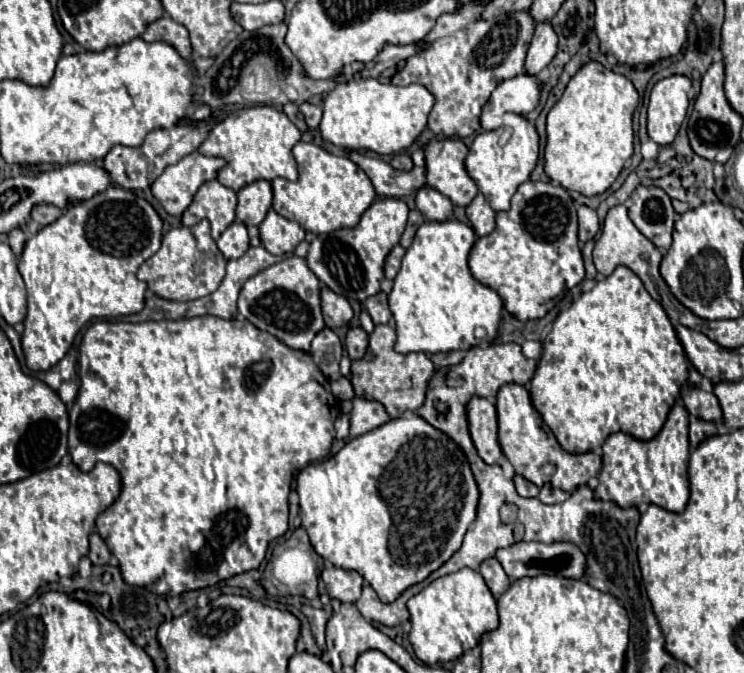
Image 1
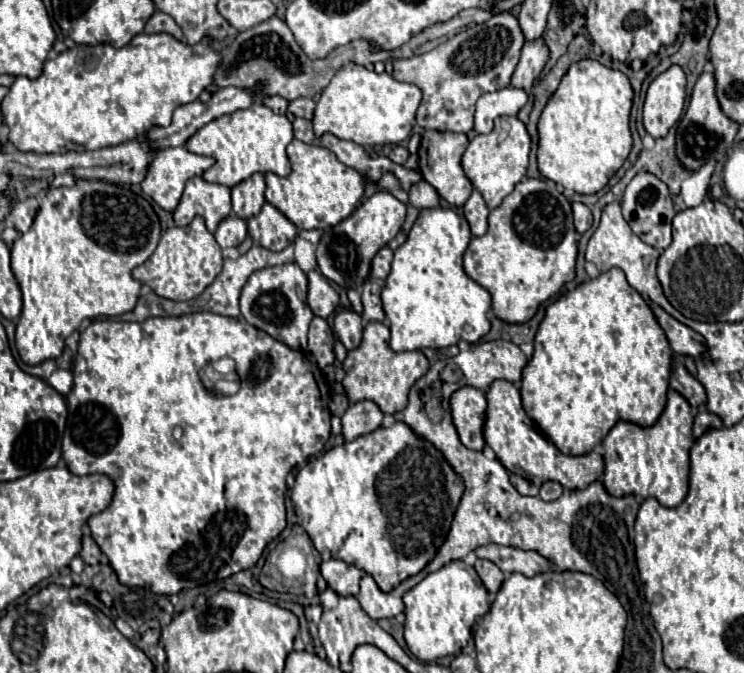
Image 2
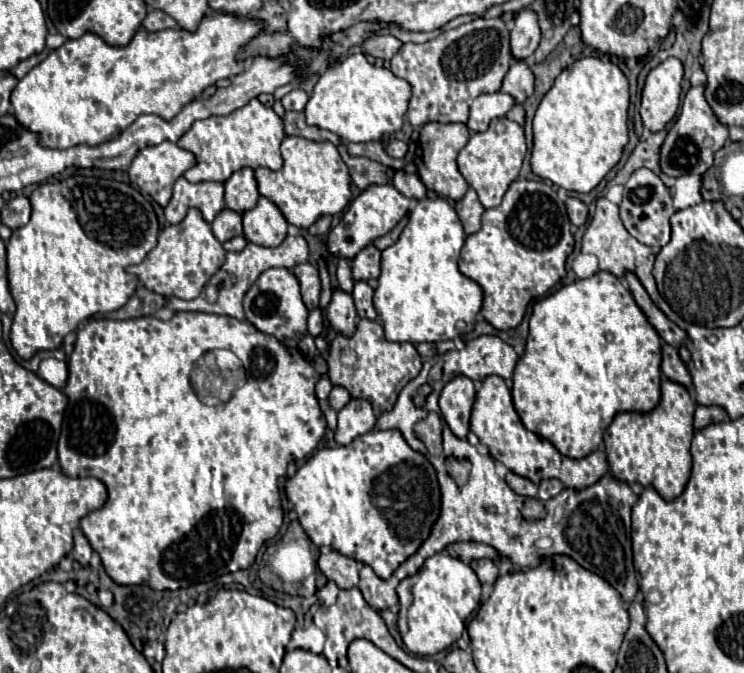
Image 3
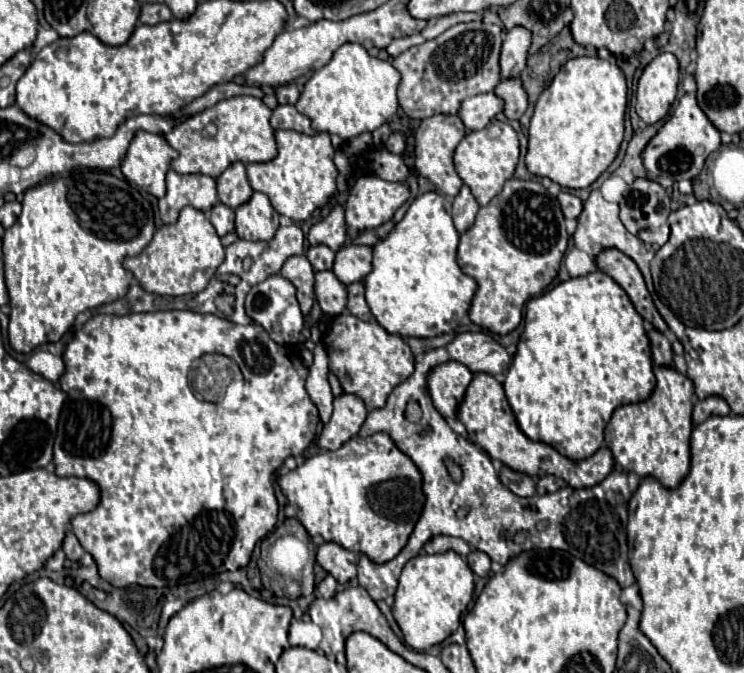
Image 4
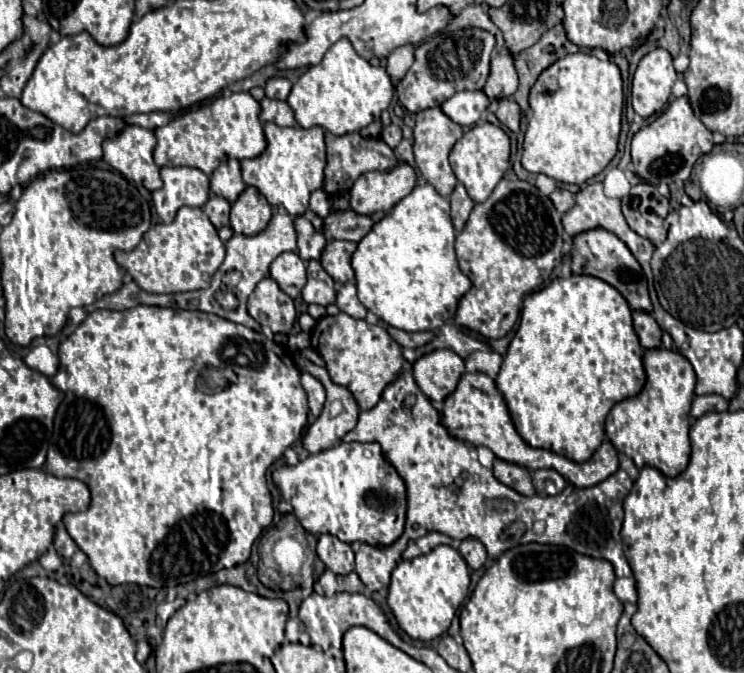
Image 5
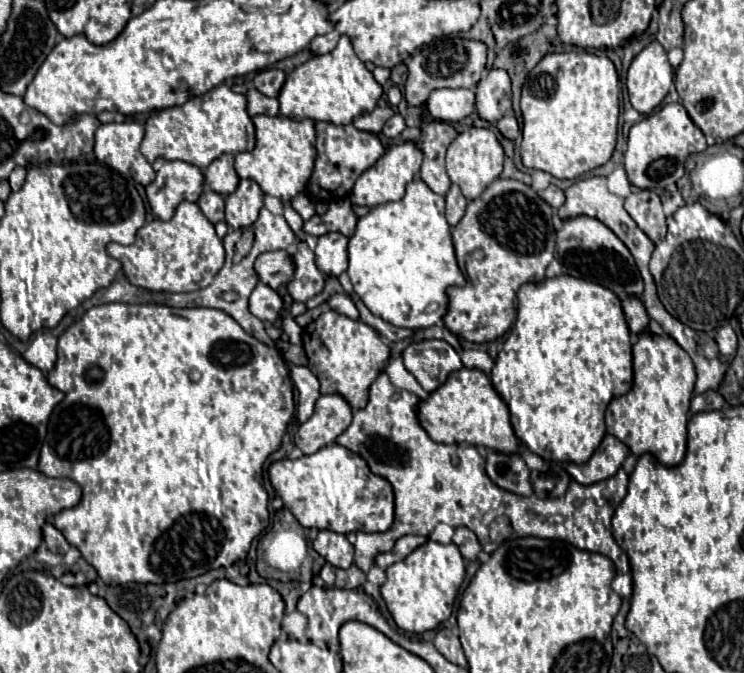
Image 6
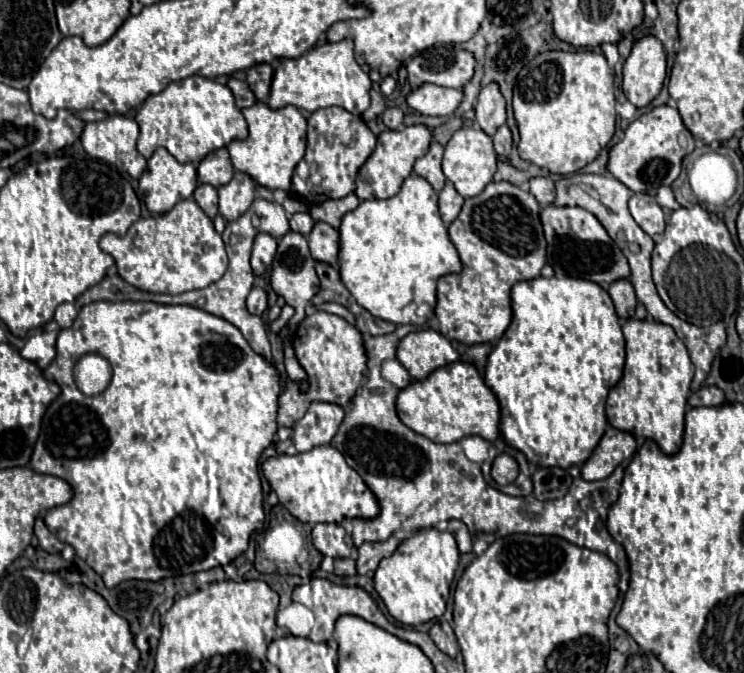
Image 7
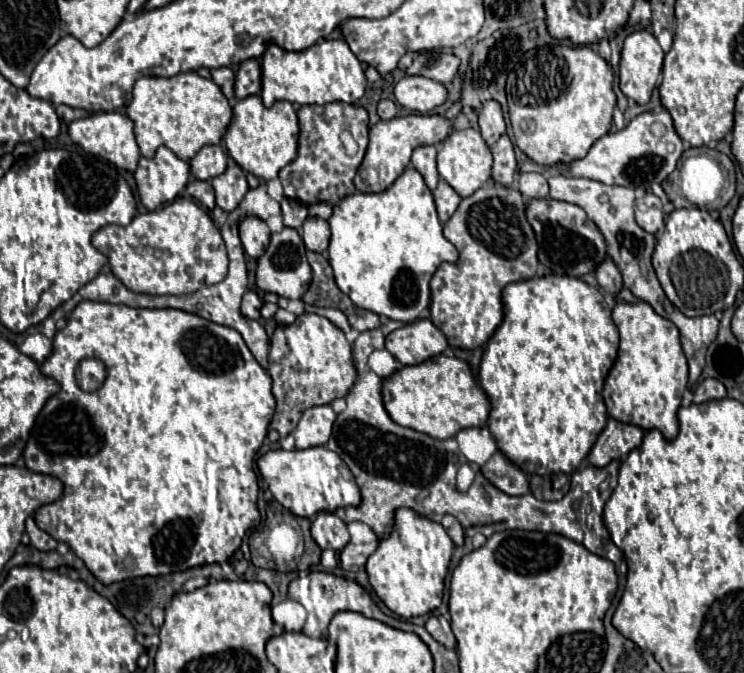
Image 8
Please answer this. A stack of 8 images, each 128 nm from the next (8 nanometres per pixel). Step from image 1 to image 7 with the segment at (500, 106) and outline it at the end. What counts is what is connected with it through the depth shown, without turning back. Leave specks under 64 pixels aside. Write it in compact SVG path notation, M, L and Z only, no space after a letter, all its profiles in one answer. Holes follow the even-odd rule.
M420 86L408 94L408 104L424 116L452 116L462 104L464 92L442 86Z

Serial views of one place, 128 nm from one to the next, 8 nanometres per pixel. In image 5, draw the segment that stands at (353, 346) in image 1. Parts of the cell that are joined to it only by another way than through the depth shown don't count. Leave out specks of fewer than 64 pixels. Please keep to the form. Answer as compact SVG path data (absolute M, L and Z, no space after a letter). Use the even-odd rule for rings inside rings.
M316 260L308 262L308 282L302 290L302 298L306 304L320 304L320 306L328 306L336 302L334 280Z

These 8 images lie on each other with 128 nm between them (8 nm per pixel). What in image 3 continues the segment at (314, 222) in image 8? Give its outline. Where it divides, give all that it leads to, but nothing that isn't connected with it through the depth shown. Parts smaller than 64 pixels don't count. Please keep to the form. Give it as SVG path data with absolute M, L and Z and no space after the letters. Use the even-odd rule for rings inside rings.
M374 244L366 246L354 258L354 264L352 264L354 280L372 280L372 278L378 278L380 276L380 254L382 252Z

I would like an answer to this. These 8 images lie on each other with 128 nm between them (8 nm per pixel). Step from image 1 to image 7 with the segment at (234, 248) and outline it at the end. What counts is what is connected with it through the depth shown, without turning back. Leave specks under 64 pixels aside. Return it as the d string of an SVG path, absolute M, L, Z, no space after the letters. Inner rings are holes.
M200 184L196 190L194 190L194 200L196 204L204 210L204 214L214 220L216 214L218 214L218 192L214 186L208 186L208 184Z

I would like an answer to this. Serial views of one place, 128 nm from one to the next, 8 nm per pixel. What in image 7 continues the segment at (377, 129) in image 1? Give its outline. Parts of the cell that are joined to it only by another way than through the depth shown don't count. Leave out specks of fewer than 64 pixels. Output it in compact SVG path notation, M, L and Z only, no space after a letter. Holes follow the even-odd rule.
M346 38L336 44L326 42L322 46L316 46L296 60L282 60L272 78L268 106L270 108L296 106L298 110L304 110L308 114L320 108L340 106L350 114L360 116L370 106L370 90L372 80L354 60L354 44L350 38Z

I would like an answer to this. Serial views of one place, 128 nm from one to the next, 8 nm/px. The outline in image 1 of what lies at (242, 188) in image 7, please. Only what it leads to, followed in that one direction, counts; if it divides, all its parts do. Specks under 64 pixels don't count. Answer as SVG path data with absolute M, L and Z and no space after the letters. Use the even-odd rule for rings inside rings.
M274 210L268 212L268 216L264 218L264 222L258 226L260 228L260 240L262 246L270 252L270 254L288 254L294 252L296 246L304 240L306 232L298 222L292 222L288 218L282 218L280 214L276 214Z

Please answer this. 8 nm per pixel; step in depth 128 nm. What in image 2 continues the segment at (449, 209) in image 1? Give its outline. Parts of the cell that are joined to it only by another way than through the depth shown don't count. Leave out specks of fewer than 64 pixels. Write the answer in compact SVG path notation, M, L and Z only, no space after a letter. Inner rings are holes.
M420 180L418 184L414 184L408 194L410 194L410 204L412 204L414 208L418 208L418 210L440 206L440 196L438 196L438 192L436 192L428 182L424 182L424 180Z

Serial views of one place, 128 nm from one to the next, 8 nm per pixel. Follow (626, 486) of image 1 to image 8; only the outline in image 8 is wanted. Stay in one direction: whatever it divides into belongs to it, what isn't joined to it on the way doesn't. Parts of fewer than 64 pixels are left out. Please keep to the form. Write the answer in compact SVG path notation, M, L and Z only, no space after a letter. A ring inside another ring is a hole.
M640 300L634 304L616 302L612 316L620 332L620 350L602 392L608 416L642 430L660 430L666 440L674 440L680 428L676 414L688 384L680 332L670 320L658 316L652 306Z

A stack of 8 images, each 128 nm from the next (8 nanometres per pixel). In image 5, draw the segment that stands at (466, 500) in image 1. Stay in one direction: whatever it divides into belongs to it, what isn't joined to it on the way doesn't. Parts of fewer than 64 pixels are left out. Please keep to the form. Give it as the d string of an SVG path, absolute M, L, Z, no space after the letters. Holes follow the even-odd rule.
M342 442L296 466L274 470L272 480L310 534L332 534L348 544L358 540L370 546L392 546L404 532L406 484L376 442Z

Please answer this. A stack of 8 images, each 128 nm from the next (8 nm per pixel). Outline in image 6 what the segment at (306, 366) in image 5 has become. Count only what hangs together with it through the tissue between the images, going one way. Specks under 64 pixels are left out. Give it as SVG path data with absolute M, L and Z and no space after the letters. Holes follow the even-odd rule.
M340 394L322 396L316 402L312 418L300 424L296 432L296 446L304 454L314 454L330 446L352 422L352 408Z

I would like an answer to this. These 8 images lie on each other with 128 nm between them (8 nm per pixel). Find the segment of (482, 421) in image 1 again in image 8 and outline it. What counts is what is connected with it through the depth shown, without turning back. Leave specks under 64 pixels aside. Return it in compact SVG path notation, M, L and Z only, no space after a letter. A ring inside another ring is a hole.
M416 320L386 338L386 350L404 366L422 364L448 348L446 336L430 322Z

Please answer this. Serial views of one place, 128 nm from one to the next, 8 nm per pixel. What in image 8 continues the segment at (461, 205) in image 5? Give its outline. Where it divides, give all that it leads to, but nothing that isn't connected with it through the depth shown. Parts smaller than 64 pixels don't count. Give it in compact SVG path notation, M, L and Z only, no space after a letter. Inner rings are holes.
M440 180L438 182L438 188L432 192L434 194L434 202L436 202L436 208L438 208L438 218L440 222L448 222L448 218L456 212L458 204L460 204L460 196L456 194L456 190L452 190L452 186L448 186L448 182Z

